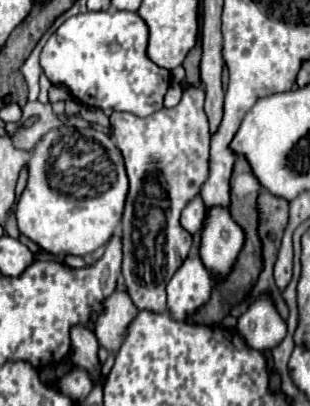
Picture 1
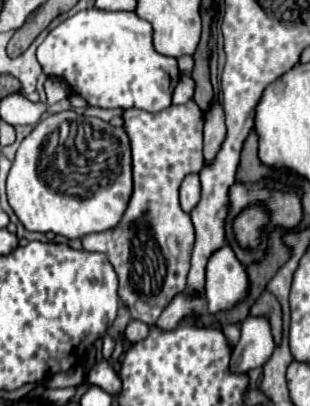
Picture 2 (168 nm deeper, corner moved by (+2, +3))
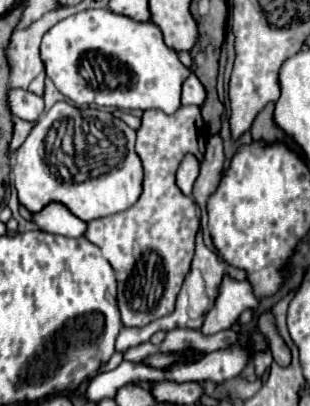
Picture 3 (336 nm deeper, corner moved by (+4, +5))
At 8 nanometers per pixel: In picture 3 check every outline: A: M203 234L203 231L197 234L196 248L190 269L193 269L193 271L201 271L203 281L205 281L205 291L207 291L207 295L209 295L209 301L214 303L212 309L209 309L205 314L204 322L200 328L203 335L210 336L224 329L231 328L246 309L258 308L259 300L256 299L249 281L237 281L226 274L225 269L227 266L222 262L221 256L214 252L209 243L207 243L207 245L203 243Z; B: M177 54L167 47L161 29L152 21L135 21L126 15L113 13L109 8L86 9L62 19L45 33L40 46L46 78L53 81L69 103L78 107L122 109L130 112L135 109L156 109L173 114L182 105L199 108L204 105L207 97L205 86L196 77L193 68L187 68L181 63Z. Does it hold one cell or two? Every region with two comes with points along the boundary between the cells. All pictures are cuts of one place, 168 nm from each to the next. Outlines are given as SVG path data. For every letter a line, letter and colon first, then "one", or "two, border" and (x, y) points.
A: two, border (225, 273), (222, 276), (214, 302)
B: two, border (192, 70), (181, 86), (180, 101), (182, 104)

